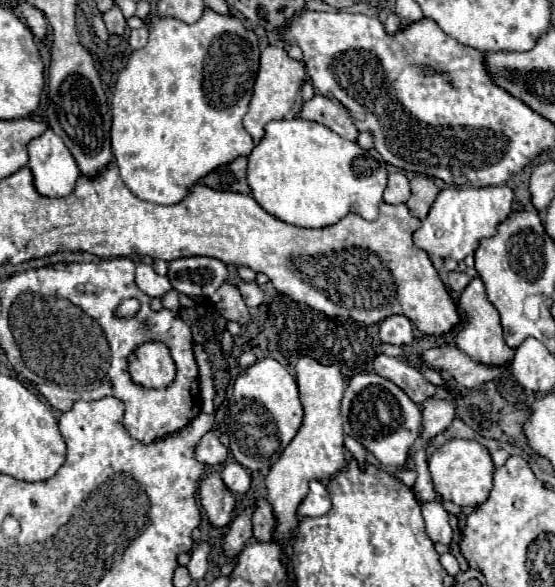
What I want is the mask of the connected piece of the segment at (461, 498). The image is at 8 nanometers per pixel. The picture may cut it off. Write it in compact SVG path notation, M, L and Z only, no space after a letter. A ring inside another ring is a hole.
M453 439L439 447L431 459L429 459L429 471L433 477L435 491L461 507L477 507L487 501L491 489L493 489L493 461L489 451L479 445L477 441L465 441L465 439Z

